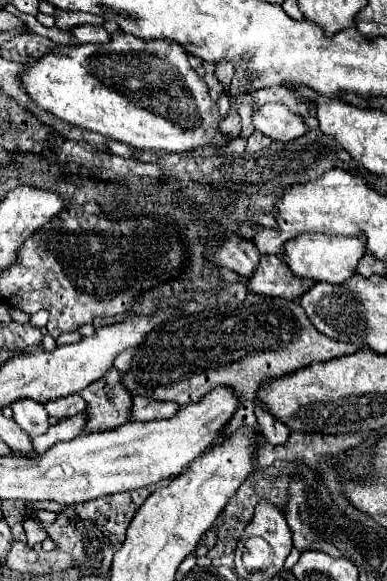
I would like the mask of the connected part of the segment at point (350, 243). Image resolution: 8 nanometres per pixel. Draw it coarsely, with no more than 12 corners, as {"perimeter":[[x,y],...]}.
{"perimeter":[[304,234],[284,244],[298,278],[342,284],[364,256],[356,236]]}

